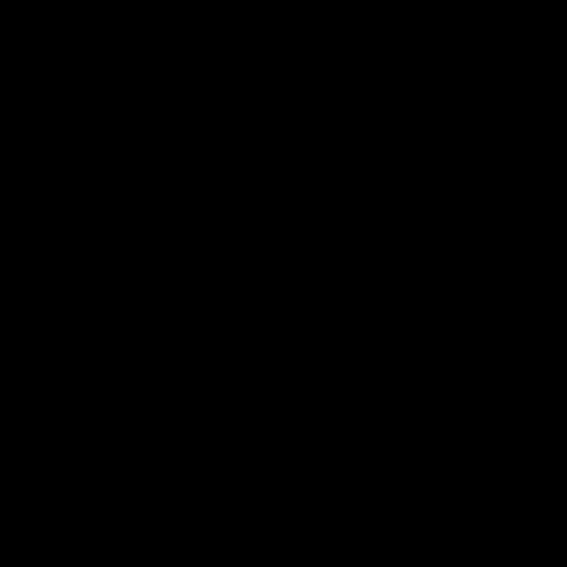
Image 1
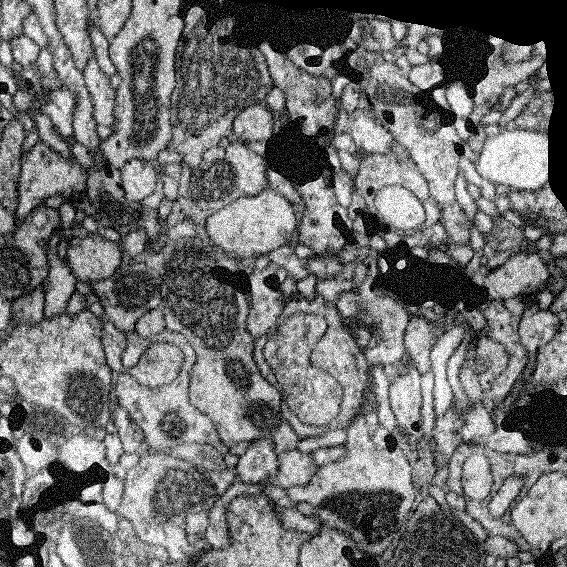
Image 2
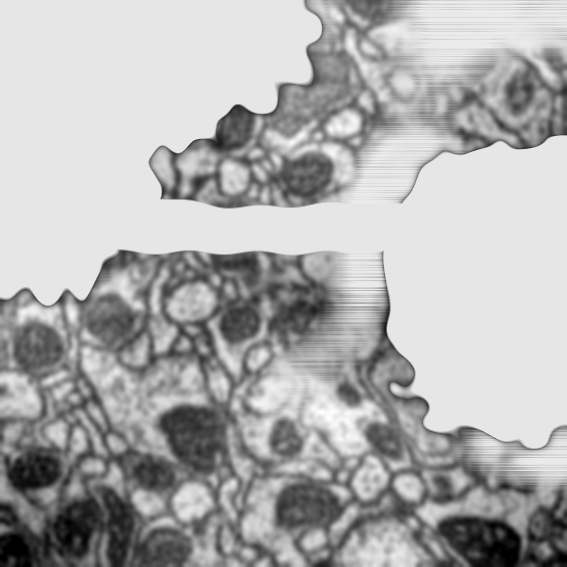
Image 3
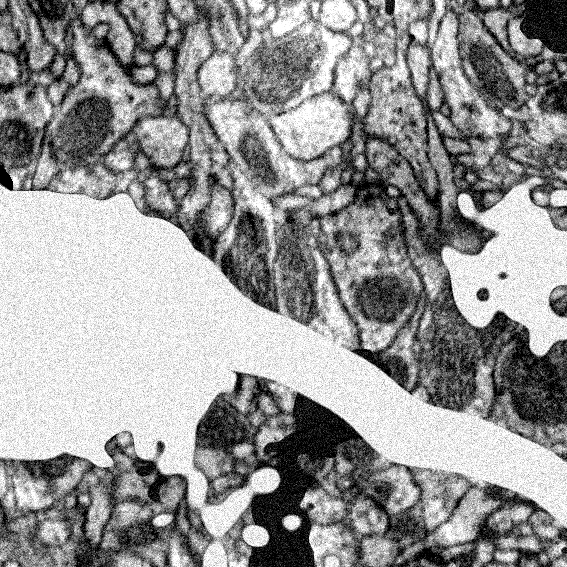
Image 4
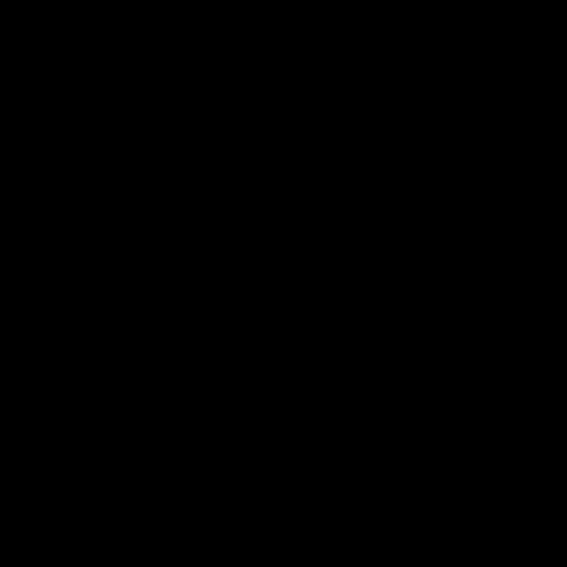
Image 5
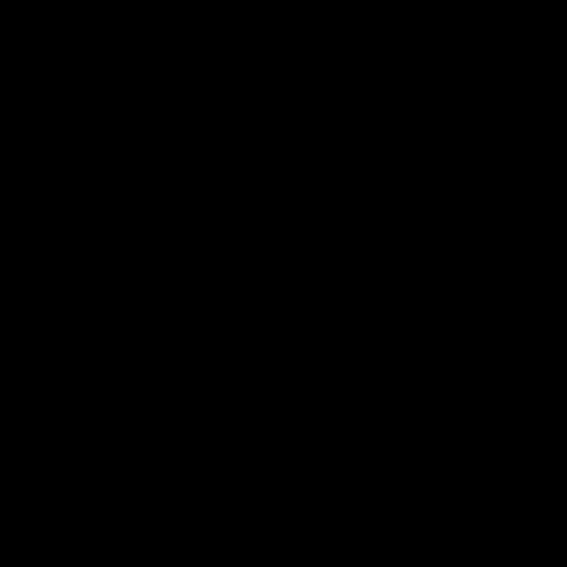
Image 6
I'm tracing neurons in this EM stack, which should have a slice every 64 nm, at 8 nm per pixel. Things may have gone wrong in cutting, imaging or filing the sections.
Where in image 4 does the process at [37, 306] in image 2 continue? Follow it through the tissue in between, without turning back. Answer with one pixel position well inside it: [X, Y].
[118, 159]

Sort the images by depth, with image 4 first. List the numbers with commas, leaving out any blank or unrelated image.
4, 3, 2

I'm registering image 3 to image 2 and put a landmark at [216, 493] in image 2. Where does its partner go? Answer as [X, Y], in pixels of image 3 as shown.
[334, 509]

